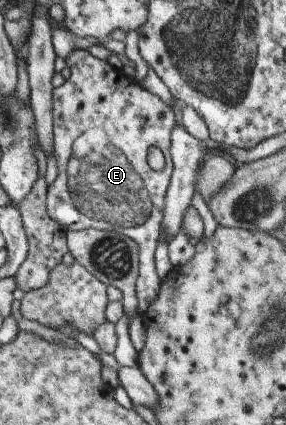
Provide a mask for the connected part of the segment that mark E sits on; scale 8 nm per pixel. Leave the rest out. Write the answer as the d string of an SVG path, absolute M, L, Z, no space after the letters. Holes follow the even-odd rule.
M73 50L69 56L66 58L66 66L70 69L70 76L65 79L65 83L61 86L54 88L53 98L51 98L52 104L52 132L53 132L53 153L57 161L57 178L53 182L53 186L47 187L47 200L46 207L49 216L62 225L66 230L71 229L74 231L82 231L89 229L99 228L101 231L117 231L122 232L127 237L131 238L137 242L139 246L139 274L136 280L136 297L137 297L137 310L138 314L142 315L147 312L147 308L155 302L157 295L159 294L159 289L162 283L161 278L159 278L157 271L155 270L155 263L153 260L153 255L155 254L155 248L157 248L157 240L159 240L160 230L161 230L161 220L163 220L163 208L165 208L165 194L167 194L167 188L169 188L169 183L171 180L171 175L173 174L173 161L170 153L170 138L173 128L175 128L175 114L172 108L165 104L159 96L152 94L148 90L140 87L139 84L133 82L122 69L117 69L106 60L101 60L90 54L88 50ZM151 146L157 146L161 152L163 152L165 157L165 167L162 170L153 170L149 167L147 163L148 149Z

